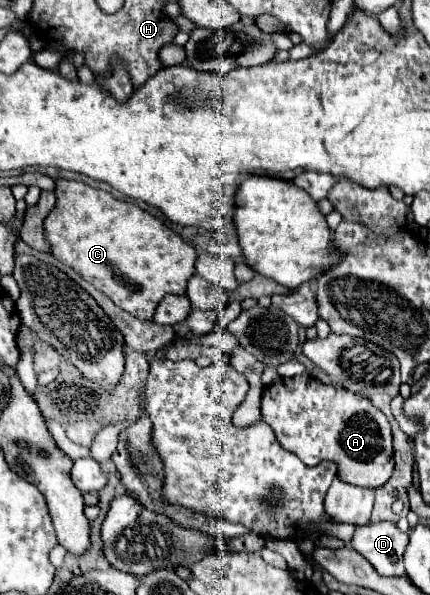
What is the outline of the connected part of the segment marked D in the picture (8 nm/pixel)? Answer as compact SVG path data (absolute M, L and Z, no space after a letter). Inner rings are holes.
M370 523L356 527L352 547L362 553L380 575L404 575L404 549L408 533L402 533L394 523Z

